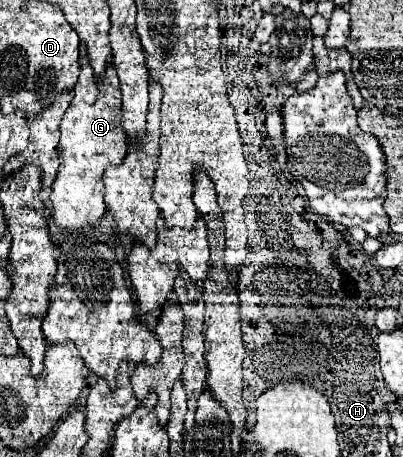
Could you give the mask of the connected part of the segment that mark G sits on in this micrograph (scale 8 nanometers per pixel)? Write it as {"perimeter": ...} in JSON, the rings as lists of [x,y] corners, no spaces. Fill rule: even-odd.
{"perimeter":[[[81,42],[81,74],[73,88],[73,102],[69,104],[63,120],[61,120],[61,142],[59,142],[59,170],[57,180],[53,182],[51,192],[51,204],[53,204],[53,220],[59,228],[67,230],[79,230],[83,226],[97,224],[105,214],[105,186],[103,186],[103,172],[107,164],[119,164],[127,154],[127,134],[121,128],[121,90],[119,90],[119,78],[115,72],[113,62],[107,64],[105,78],[99,80],[93,76],[93,68],[89,64],[89,56],[85,52],[85,46]]]}

